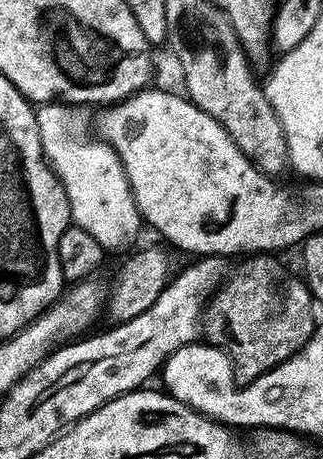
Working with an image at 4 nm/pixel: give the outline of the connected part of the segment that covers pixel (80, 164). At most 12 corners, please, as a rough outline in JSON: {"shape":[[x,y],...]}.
{"shape":[[82,111],[37,113],[46,161],[74,225],[107,252],[143,219],[113,147]]}

